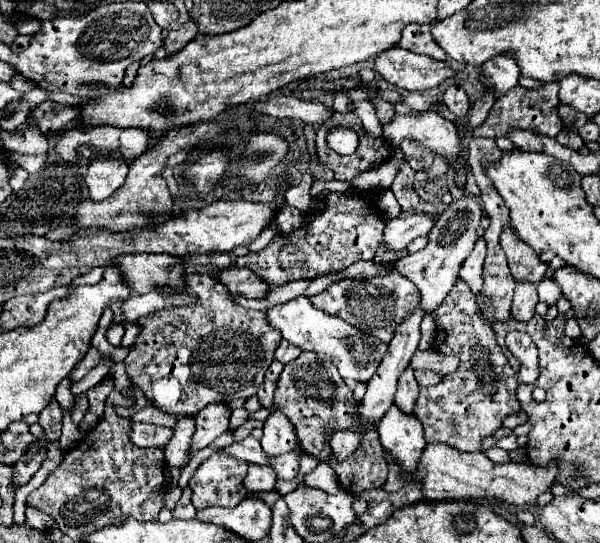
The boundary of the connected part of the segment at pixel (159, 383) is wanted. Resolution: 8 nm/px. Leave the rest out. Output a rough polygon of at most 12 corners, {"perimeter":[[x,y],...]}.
{"perimeter":[[212,275],[140,317],[126,373],[164,413],[256,395],[280,331]]}

